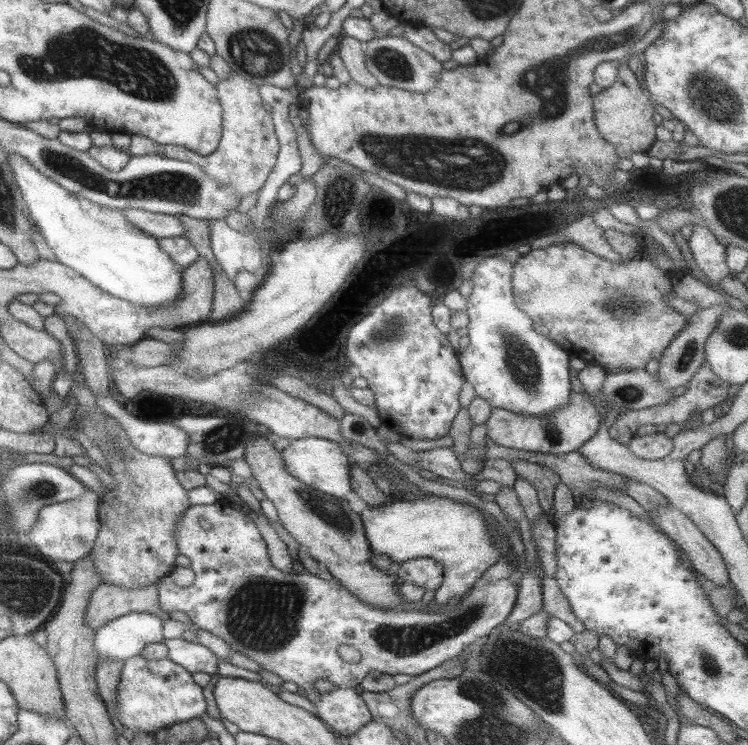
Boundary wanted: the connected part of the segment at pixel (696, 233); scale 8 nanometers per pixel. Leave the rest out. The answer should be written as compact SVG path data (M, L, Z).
M694 225L687 243L696 260L696 266L703 272L708 285L716 284L720 287L724 278L731 274L726 260L727 246L722 245L710 229Z

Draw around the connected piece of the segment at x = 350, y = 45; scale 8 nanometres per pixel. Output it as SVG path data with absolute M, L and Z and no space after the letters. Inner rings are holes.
M346 35L341 38L340 44L338 44L338 54L354 82L358 82L366 89L376 88L379 83L366 68L364 48L365 44L362 41Z

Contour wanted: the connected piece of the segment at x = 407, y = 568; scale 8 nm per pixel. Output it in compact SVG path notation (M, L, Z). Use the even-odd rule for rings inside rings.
M428 557L410 559L401 564L398 580L413 582L426 591L436 591L444 582L444 566Z

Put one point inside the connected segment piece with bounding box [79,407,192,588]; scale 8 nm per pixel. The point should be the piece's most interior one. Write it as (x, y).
(136, 547)

